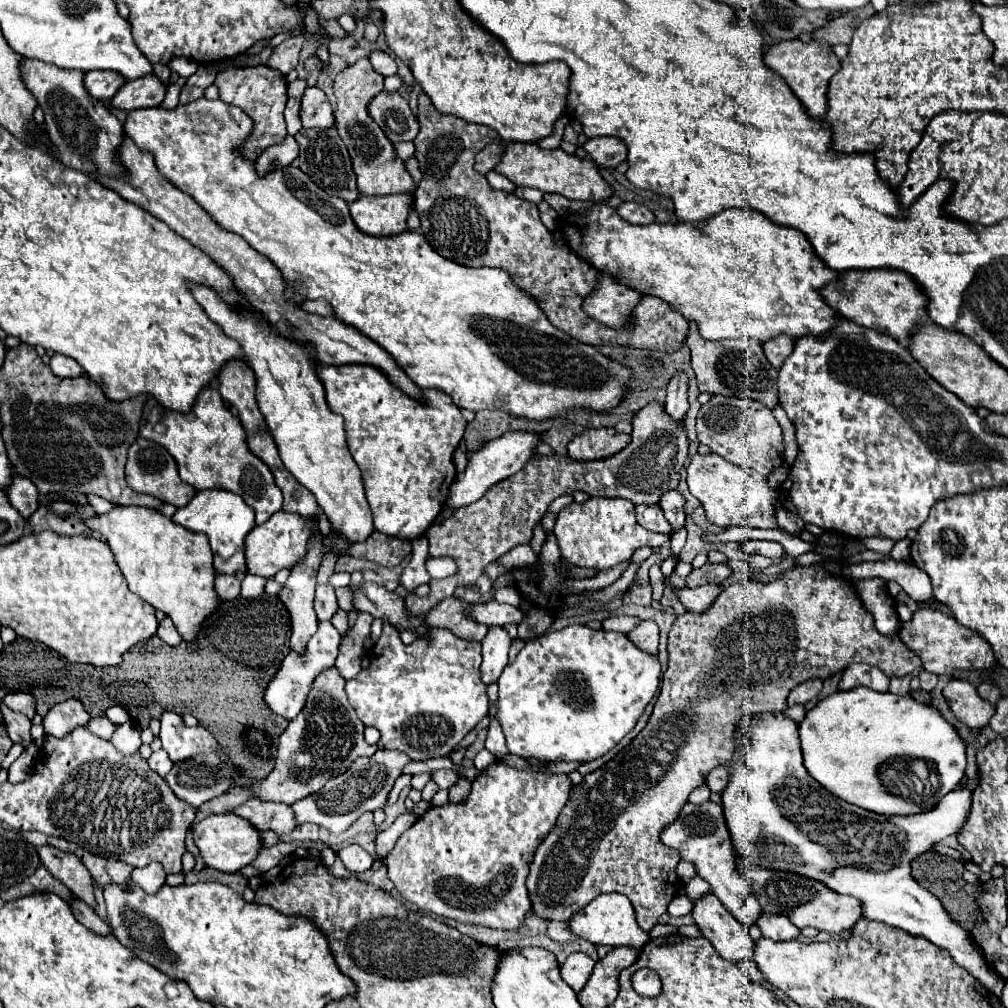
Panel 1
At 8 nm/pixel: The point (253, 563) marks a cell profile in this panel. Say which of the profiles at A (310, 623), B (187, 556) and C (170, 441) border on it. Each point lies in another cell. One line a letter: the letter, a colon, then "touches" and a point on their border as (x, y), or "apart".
A: touches (306, 554)
B: apart
C: touches (269, 517)

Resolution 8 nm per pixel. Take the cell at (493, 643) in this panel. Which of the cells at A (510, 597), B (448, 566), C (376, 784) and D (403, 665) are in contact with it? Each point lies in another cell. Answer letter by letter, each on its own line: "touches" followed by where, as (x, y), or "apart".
A: apart
B: apart
C: apart
D: touches (479, 665)

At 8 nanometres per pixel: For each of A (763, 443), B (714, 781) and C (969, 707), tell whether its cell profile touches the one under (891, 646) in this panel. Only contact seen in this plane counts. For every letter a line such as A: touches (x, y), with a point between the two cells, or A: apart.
A: apart
B: touches (713, 769)
C: apart

